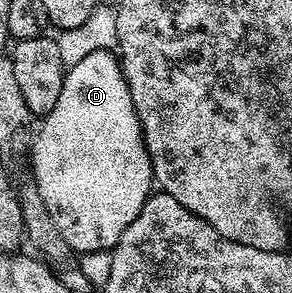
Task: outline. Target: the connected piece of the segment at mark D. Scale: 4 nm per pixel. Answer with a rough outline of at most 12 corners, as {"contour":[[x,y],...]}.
{"contour":[[119,57],[67,67],[32,146],[77,255],[111,251],[154,190]]}

